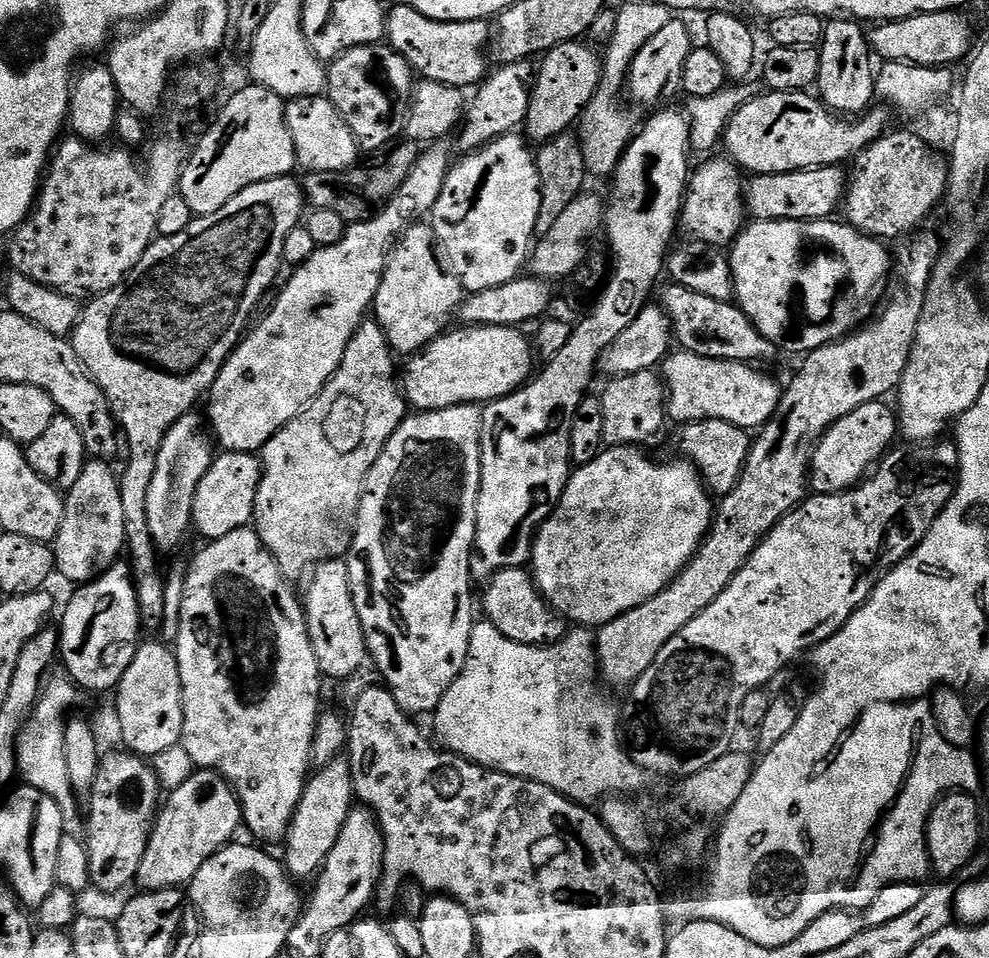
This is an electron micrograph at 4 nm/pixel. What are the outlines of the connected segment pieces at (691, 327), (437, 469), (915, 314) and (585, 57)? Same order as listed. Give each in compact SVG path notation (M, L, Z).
M669 283L664 292L662 307L672 324L675 343L683 351L702 354L702 358L718 358L734 362L760 362L772 360L778 356L778 350L770 338L766 338L750 322L742 309L732 302L718 302L718 298L706 298L706 294L694 294L686 286Z
M459 404L458 406L450 406L446 410L438 410L437 412L416 412L415 414L405 415L404 421L398 426L396 433L390 438L390 442L386 442L386 446L382 450L382 454L378 454L378 462L374 462L374 466L366 474L364 479L364 493L360 499L360 509L358 510L358 518L356 519L356 533L352 539L352 547L349 548L347 554L348 577L350 578L350 590L354 598L354 610L358 610L358 618L362 622L362 630L366 638L366 646L371 663L376 663L376 668L380 671L383 683L386 685L392 697L396 699L396 705L407 712L413 718L421 718L427 714L435 713L438 702L442 702L442 698L446 694L446 690L450 690L450 686L454 682L454 678L458 678L458 674L464 669L464 663L468 657L470 650L470 634L474 617L472 617L472 556L474 560L474 549L476 547L476 511L478 510L478 490L480 489L480 418L482 412L477 405Z
M934 233L920 235L913 235L909 239L913 240L900 253L895 253L894 275L886 292L886 303L879 309L875 319L845 336L843 340L835 340L833 344L816 348L803 357L804 365L797 370L796 377L789 382L788 388L786 384L783 389L778 410L774 410L771 420L759 429L758 435L753 439L740 481L734 486L732 493L719 501L708 535L704 537L700 549L693 554L691 562L657 596L642 602L642 606L614 618L595 633L598 672L605 685L608 683L616 688L627 689L635 684L636 679L648 669L650 662L658 658L662 646L666 646L666 642L670 642L670 638L674 638L674 634L678 634L682 626L698 618L698 614L702 614L702 610L706 610L706 606L710 606L710 602L714 602L714 598L718 598L718 594L722 594L722 590L730 586L738 570L742 570L742 566L754 554L756 547L764 541L765 534L805 499L804 488L806 492L810 484L812 456L826 430L842 418L846 418L850 410L858 410L858 406L875 400L883 401L887 392L895 393L899 389L900 379L906 370L906 362L910 358L910 350L918 330L918 318L922 318L928 283L942 251L942 240Z
M571 40L543 53L534 76L530 108L522 125L523 135L533 145L541 146L556 136L565 135L571 129L568 127L571 124L573 127L584 115L585 108L594 98L600 85L602 56L587 46L592 47L580 40Z

